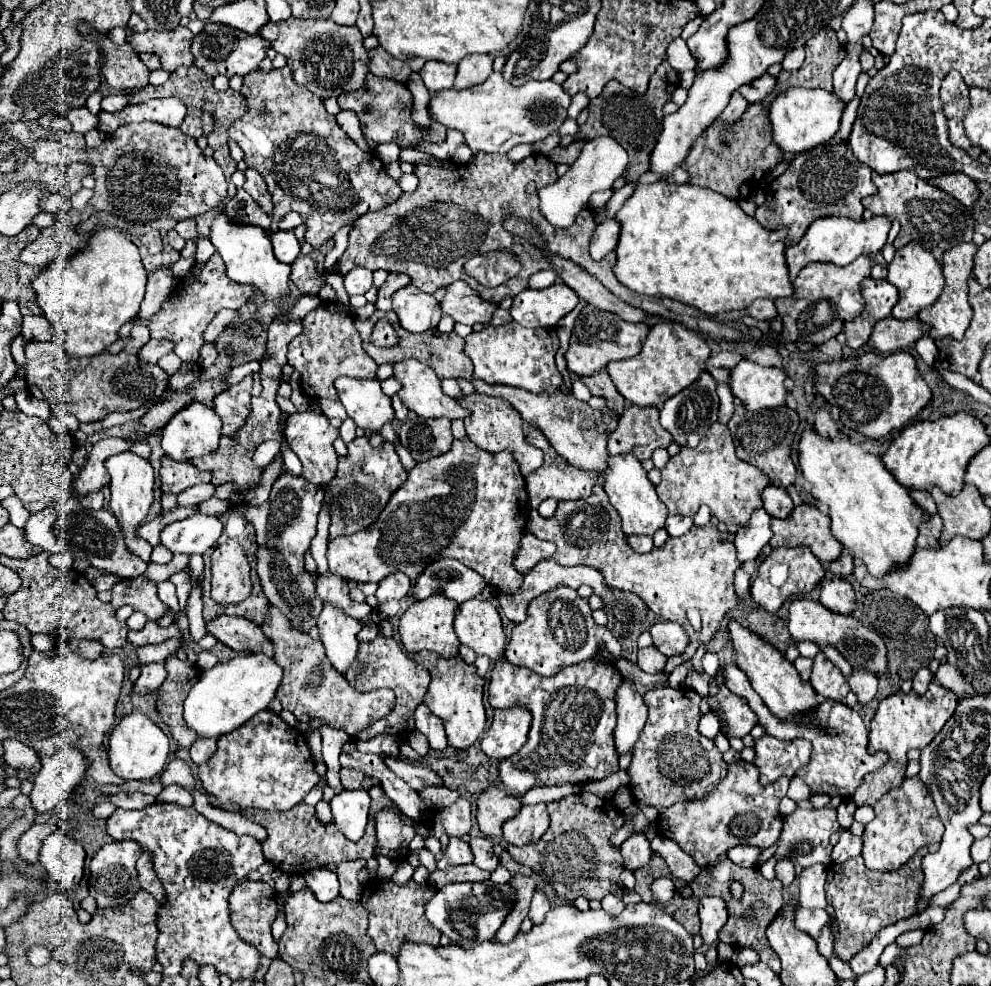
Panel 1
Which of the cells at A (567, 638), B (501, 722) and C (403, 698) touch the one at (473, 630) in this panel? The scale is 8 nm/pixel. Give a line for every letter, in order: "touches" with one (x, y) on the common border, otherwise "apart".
A: touches (505, 649)
B: apart
C: apart

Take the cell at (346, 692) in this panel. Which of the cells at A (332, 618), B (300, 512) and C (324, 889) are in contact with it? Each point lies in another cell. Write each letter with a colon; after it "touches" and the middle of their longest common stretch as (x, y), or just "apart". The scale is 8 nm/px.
A: touches (328, 658)
B: touches (288, 618)
C: apart

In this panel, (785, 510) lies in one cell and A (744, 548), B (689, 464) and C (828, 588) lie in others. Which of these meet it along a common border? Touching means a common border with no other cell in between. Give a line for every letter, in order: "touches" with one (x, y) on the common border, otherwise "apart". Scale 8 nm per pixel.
A: touches (767, 512)
B: touches (761, 495)
C: apart

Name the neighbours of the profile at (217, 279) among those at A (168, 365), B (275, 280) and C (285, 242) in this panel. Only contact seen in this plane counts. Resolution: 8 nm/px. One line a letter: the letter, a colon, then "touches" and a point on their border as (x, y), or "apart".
A: touches (178, 356)
B: touches (231, 278)
C: apart

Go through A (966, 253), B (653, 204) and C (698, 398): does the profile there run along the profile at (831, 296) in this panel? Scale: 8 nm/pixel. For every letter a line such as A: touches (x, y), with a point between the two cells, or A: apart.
A: apart
B: touches (787, 296)
C: apart

